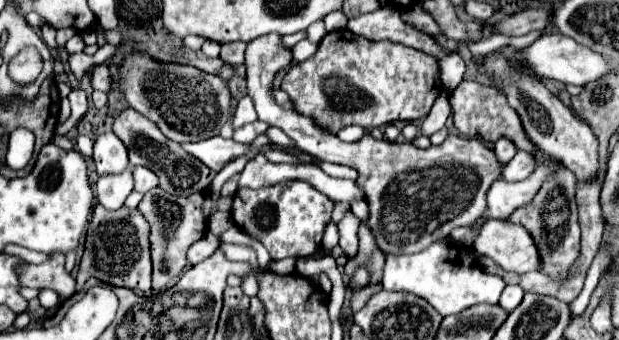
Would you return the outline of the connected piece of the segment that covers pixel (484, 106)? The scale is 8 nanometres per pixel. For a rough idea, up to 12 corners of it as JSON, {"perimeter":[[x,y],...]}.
{"perimeter":[[461,81],[449,95],[461,135],[533,149],[505,93]]}

